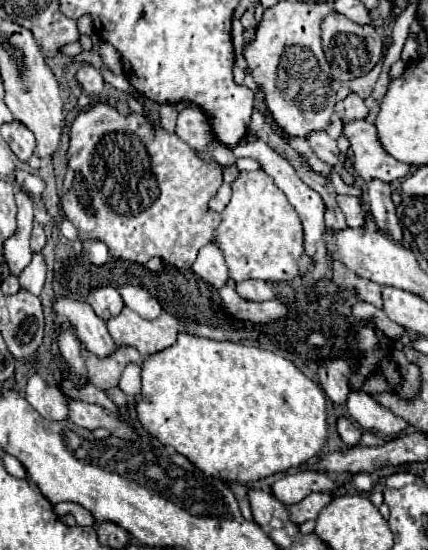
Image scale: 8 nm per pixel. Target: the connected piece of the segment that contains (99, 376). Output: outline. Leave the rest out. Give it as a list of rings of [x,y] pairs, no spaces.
[[[84,345],[80,349],[80,353],[86,361],[88,383],[92,383],[94,387],[98,387],[102,391],[118,385],[120,375],[128,363],[134,361],[134,363],[142,365],[142,361],[144,361],[144,357],[134,347],[120,347],[120,345],[116,345],[116,349],[108,357],[98,357],[98,355],[90,353]]]

